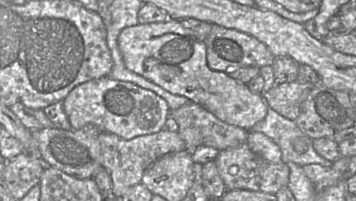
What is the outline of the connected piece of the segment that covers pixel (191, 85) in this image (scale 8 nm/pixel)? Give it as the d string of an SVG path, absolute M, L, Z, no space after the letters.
M168 18L164 22L126 27L118 36L118 47L127 69L172 94L186 97L191 102L201 105L225 123L248 130L246 145L249 149L271 163L282 162L282 152L279 146L265 134L251 130L255 124L266 117L269 108L262 95L252 93L247 85L232 79L225 72L211 70L207 65L204 41L198 39L192 30L184 28L179 20Z

